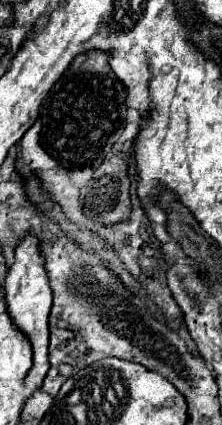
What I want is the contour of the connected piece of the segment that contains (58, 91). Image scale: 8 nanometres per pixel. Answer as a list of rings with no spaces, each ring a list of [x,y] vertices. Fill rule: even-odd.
[[[90,50],[78,54],[70,70],[52,86],[40,108],[40,144],[68,170],[98,168],[110,154],[112,146],[126,126],[126,88],[120,84],[108,64],[108,52]]]

